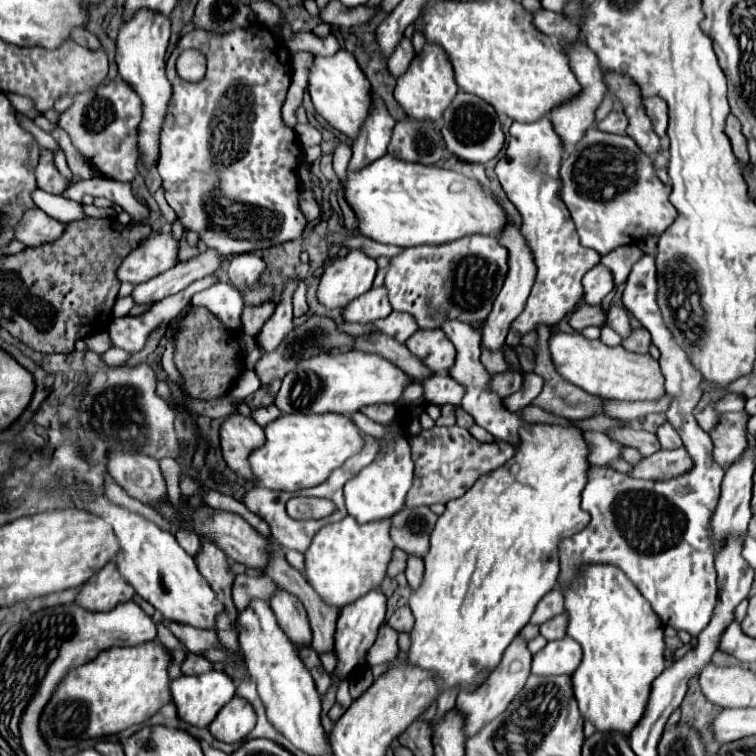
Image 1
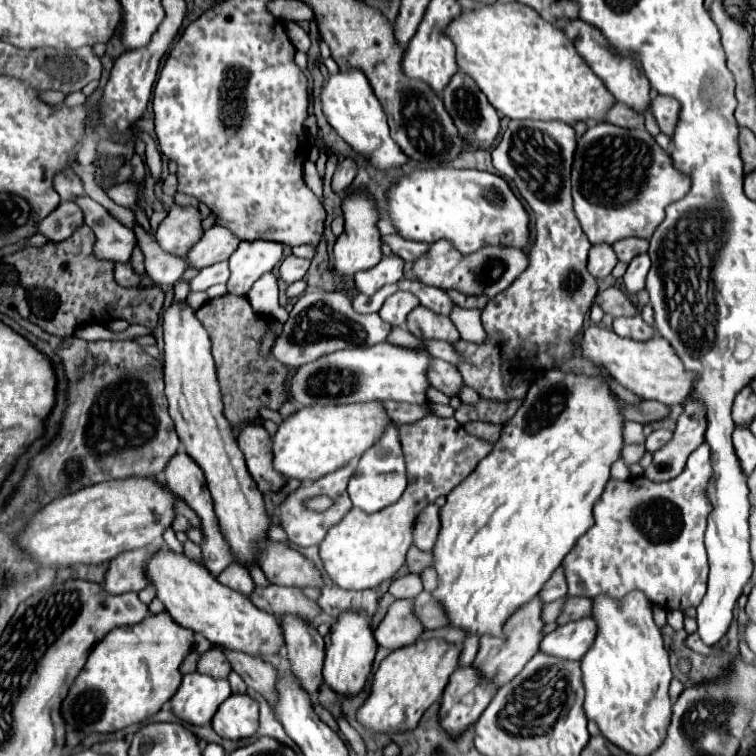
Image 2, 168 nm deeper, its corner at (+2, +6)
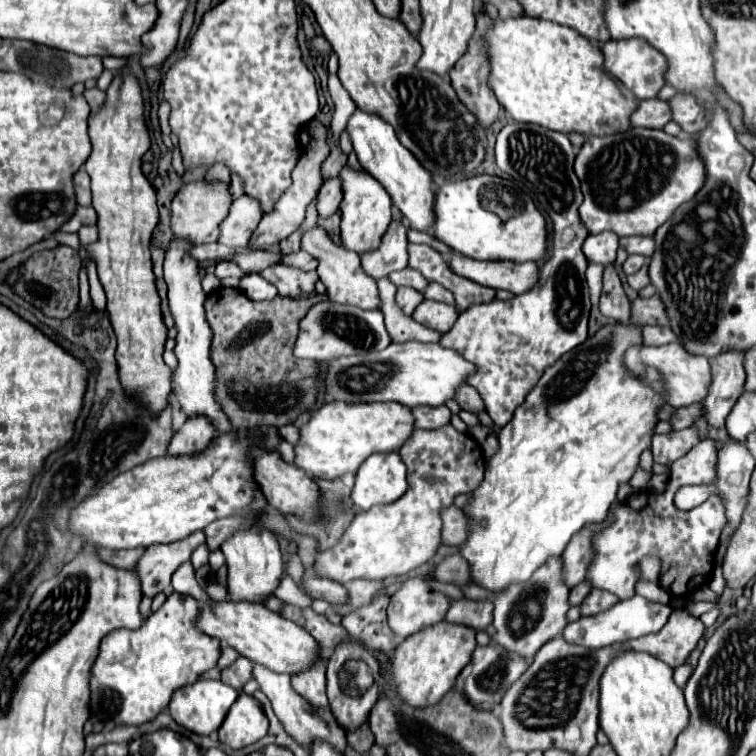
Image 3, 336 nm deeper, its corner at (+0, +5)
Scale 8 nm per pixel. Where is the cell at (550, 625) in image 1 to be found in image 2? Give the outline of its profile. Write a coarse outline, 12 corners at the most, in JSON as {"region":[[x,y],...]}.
{"region":[[568,597],[556,623],[588,617],[592,599]]}

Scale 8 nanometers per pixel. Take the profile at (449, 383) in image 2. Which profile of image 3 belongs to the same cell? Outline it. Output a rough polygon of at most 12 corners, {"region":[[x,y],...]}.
{"region":[[468,384],[458,388],[456,402],[472,414],[484,412],[480,394]]}

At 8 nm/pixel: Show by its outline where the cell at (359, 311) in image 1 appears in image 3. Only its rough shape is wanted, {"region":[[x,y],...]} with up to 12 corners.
{"region":[[392,218],[382,246],[360,254],[378,280],[408,264],[406,226]]}

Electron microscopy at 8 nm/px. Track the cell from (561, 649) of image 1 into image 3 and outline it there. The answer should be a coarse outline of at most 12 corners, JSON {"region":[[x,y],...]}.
{"region":[[642,596],[570,622],[562,636],[586,648],[658,632],[668,604]]}

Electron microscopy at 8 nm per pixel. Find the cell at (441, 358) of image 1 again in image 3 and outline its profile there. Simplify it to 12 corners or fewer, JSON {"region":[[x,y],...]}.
{"region":[[424,300],[412,318],[432,330],[446,332],[458,312],[444,302]]}

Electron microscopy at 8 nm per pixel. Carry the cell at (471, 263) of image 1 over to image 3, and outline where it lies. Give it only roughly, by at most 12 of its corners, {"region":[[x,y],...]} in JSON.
{"region":[[446,260],[456,274],[494,290],[524,294],[538,282],[536,262]]}

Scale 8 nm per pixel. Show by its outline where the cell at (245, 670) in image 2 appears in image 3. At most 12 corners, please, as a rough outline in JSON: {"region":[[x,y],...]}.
{"region":[[254,664],[254,678],[284,730],[304,748],[324,740],[338,754],[346,734],[290,686],[288,674]]}

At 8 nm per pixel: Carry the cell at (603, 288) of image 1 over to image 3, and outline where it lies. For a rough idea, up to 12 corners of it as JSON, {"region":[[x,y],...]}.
{"region":[[614,232],[590,234],[584,254],[590,262],[616,260],[618,236]]}

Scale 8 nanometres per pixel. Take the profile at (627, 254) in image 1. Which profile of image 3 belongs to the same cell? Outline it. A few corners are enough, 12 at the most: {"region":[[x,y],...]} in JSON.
{"region":[[652,236],[620,238],[628,254],[654,254]]}

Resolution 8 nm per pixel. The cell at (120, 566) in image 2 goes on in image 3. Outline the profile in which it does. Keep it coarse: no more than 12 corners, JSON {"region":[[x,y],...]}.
{"region":[[204,532],[148,546],[134,568],[144,596],[154,598],[170,584]]}

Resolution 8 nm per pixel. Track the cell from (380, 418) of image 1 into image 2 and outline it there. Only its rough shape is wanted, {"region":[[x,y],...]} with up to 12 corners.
{"region":[[382,401],[396,425],[416,423],[428,415],[426,405]]}

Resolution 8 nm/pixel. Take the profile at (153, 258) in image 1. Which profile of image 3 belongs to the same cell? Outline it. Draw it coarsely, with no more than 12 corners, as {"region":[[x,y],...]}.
{"region":[[190,182],[170,226],[194,244],[216,242],[232,204],[228,182]]}

